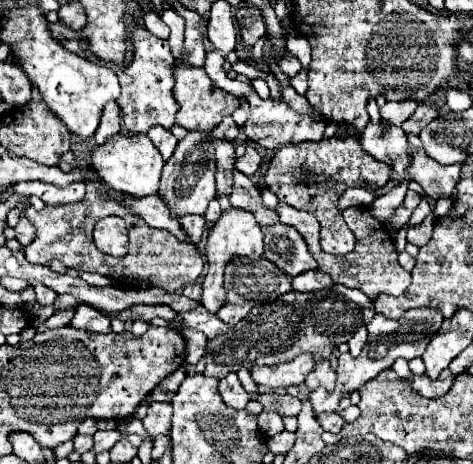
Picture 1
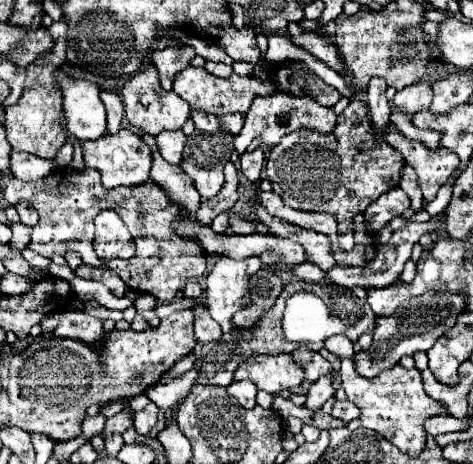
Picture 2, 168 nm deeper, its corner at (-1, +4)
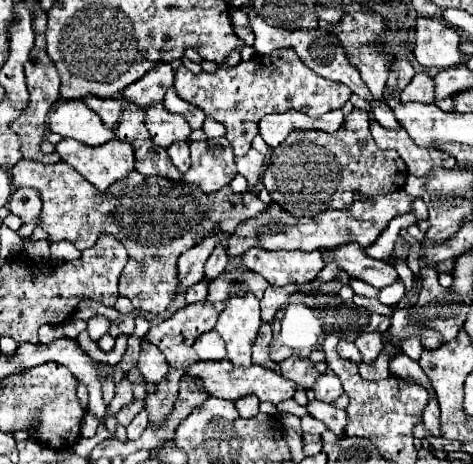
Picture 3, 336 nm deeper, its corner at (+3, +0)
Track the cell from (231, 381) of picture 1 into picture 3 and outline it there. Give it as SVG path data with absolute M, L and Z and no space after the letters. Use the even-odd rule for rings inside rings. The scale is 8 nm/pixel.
M244 396L240 400L234 402L236 404L236 410L240 412L242 418L254 418L258 414L258 404L260 400L256 396Z

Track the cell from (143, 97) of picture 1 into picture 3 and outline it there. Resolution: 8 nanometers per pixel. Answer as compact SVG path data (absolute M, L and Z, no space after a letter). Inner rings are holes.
M152 104L144 108L146 128L156 146L170 146L178 140L188 140L190 126L182 114L172 114L164 108L164 104Z

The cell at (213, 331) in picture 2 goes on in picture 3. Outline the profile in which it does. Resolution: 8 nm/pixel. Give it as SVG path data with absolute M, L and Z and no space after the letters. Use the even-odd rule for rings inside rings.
M216 330L200 334L200 338L196 338L192 348L200 360L224 360L226 358L224 340L220 338L220 334Z

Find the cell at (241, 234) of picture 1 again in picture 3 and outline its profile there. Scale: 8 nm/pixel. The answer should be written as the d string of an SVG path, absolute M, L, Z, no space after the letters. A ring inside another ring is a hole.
M252 292L230 294L224 302L224 310L216 322L216 332L224 338L228 360L234 366L250 366L252 352L250 344L258 334L262 324L260 320L260 304Z

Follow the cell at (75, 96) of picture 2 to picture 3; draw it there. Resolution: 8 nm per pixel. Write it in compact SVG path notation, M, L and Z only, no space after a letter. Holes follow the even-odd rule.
M72 100L56 108L56 112L50 114L50 130L88 146L100 146L114 138L114 132L108 130L100 122L100 116L82 100Z

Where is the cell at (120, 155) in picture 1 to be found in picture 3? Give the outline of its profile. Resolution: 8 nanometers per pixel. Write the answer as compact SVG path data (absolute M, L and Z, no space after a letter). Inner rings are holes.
M112 138L110 142L102 144L102 146L86 146L80 144L76 140L62 140L60 144L56 144L56 152L60 154L60 158L70 164L74 170L78 170L88 182L92 182L100 192L108 190L114 182L126 178L128 174L132 174L136 170L136 158L134 158L134 148L128 142L122 142L118 138Z

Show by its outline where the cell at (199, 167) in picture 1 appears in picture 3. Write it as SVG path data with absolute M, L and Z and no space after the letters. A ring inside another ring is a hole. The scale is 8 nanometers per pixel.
M226 138L190 142L190 156L192 166L184 174L184 180L206 194L224 188L236 176L234 152Z

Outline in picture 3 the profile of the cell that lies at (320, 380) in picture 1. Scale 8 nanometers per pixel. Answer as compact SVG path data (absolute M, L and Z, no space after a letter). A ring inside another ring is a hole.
M290 356L282 364L284 364L284 378L294 380L296 384L300 384L304 388L312 388L312 384L318 378L318 370L314 368L314 364L308 358Z

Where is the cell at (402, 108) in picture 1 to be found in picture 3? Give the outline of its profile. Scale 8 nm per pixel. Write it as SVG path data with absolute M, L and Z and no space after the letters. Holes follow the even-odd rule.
M416 74L412 82L400 92L400 102L420 102L420 104L430 104L434 102L432 98L432 78L428 74Z

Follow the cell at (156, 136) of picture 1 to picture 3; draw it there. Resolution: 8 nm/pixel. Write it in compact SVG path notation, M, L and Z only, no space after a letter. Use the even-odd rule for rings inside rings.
M176 142L176 144L168 146L168 148L166 148L166 152L168 152L168 156L170 156L172 164L174 164L182 174L184 174L184 172L188 170L188 166L190 166L188 142Z

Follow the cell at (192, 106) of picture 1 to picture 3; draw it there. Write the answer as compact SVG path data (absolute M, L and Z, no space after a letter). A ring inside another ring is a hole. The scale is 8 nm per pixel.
M276 50L268 56L254 56L252 60L242 62L230 70L218 68L214 74L192 74L184 66L180 66L176 70L174 90L182 100L202 108L206 116L226 126L226 138L230 140L236 156L244 156L250 150L250 144L258 134L256 122L260 122L260 118L264 118L266 114L294 108L304 110L312 118L318 118L330 110L342 108L342 104L352 94L348 86L324 80L322 76L312 72L294 50Z

